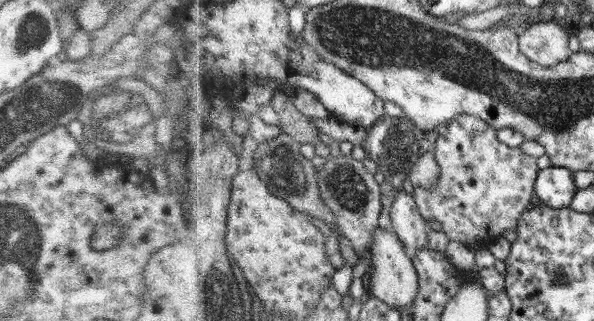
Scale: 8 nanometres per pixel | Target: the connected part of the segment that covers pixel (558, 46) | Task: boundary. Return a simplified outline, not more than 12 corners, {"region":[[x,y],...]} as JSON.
{"region":[[549,18],[519,33],[519,49],[544,67],[572,53],[568,33]]}

